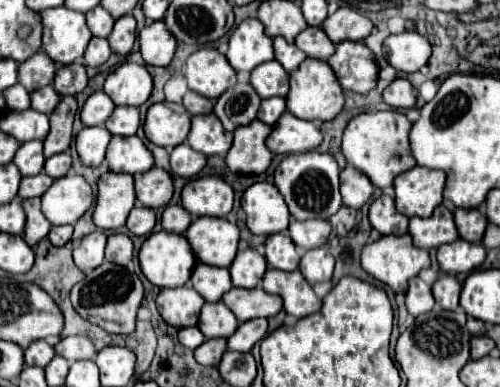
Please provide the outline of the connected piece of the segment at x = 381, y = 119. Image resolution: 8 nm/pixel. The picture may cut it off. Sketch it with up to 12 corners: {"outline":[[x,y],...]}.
{"outline":[[396,111],[350,119],[342,153],[380,187],[416,165]]}

